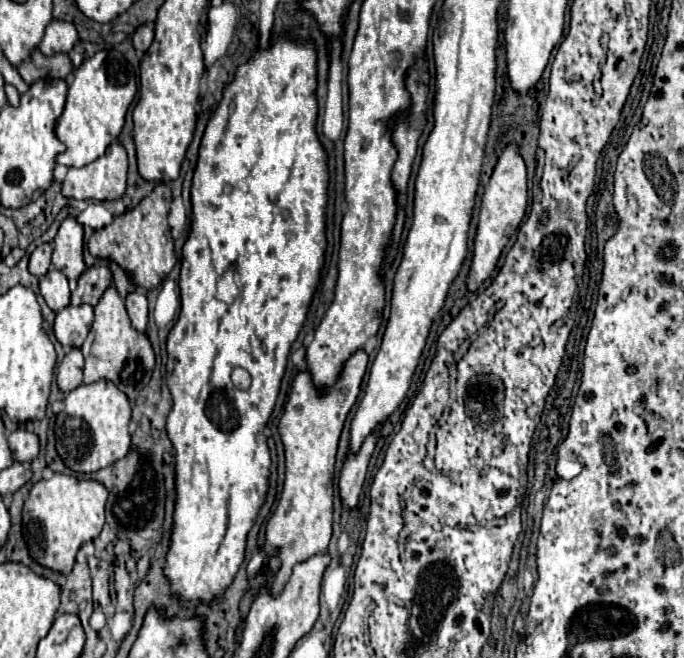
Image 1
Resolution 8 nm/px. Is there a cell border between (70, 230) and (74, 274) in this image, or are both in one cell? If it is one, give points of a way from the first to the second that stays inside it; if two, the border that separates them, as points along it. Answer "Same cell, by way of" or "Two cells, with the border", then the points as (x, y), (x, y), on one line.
Same cell, by way of (72, 250)

